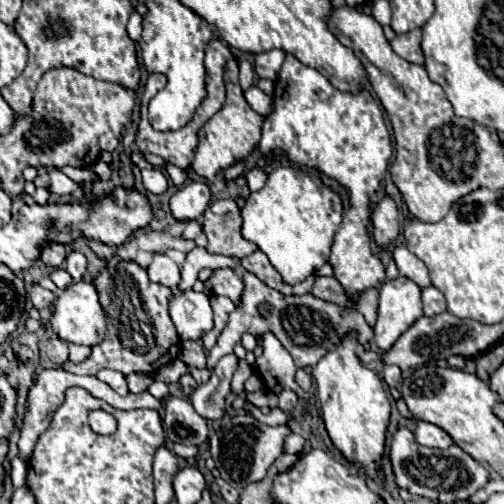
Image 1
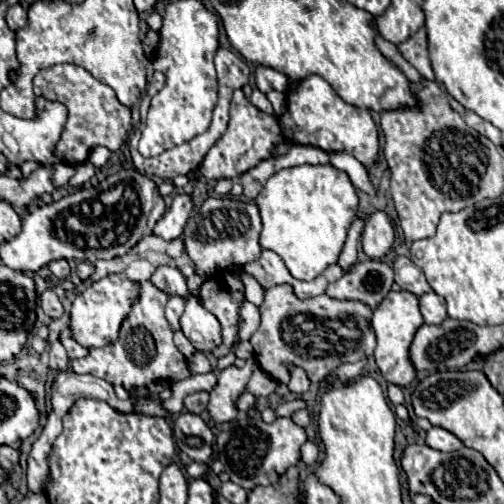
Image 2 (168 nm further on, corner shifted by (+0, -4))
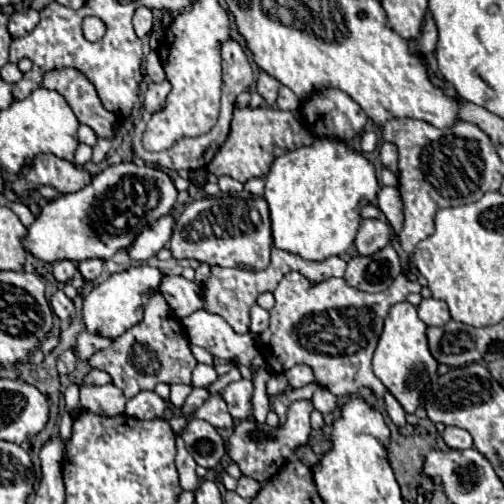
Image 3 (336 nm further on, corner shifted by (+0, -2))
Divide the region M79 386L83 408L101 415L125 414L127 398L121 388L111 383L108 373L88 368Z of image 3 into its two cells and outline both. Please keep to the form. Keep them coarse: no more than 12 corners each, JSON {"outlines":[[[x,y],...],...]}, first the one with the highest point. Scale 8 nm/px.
{"outlines":[[[88,368],[79,386],[103,386],[111,376]],[[81,386],[83,408],[101,415],[125,414],[121,388]]]}

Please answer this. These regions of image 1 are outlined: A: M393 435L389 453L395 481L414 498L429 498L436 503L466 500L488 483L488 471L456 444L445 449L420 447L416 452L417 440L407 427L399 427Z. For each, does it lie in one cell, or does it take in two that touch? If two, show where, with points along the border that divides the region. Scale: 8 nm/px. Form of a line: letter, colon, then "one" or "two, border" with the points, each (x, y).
A: one

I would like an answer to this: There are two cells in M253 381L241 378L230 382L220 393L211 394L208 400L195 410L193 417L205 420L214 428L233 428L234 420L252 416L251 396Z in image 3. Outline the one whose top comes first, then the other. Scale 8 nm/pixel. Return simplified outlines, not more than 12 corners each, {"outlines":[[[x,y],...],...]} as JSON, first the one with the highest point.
{"outlines":[[[253,381],[230,382],[220,392],[236,420],[252,416]],[[220,393],[211,394],[193,417],[216,429],[229,429],[235,419]]]}

